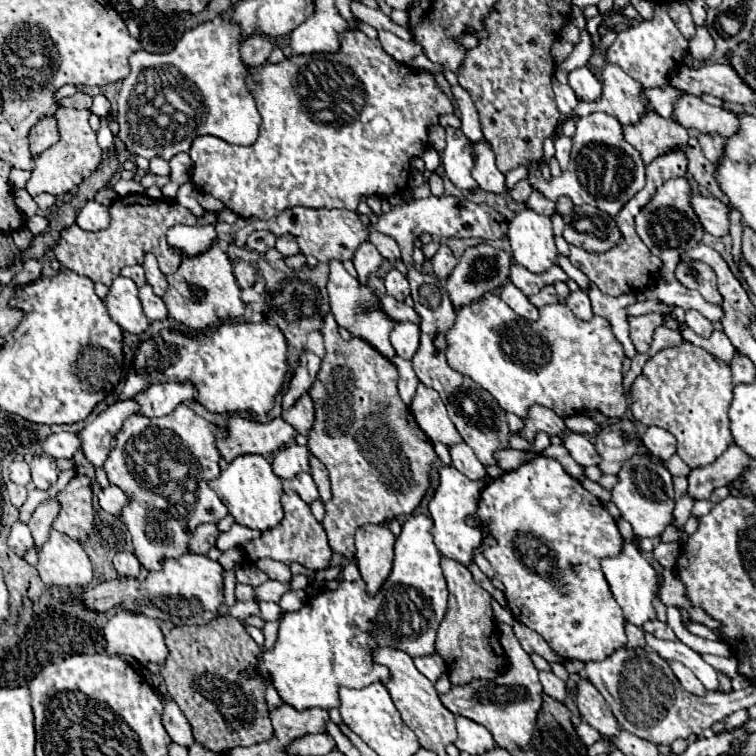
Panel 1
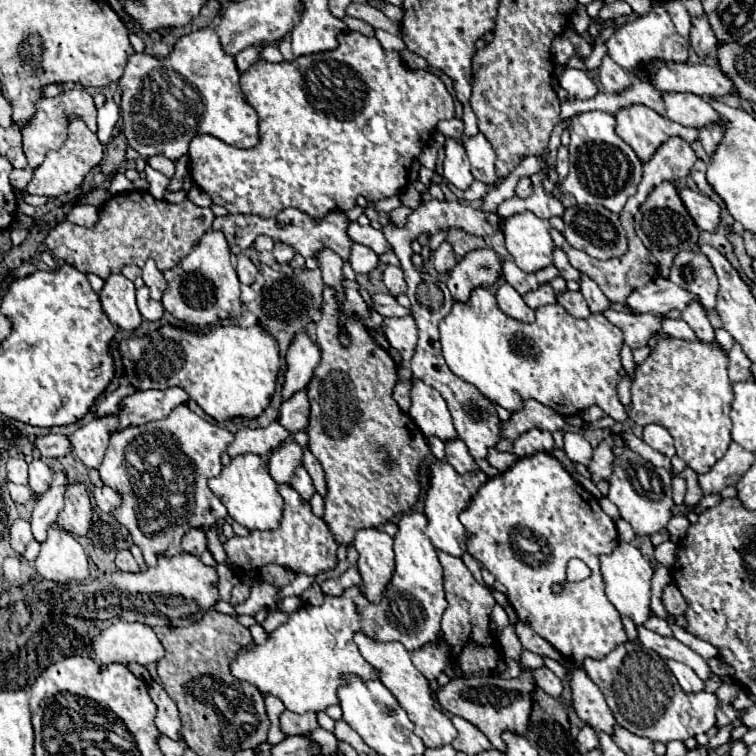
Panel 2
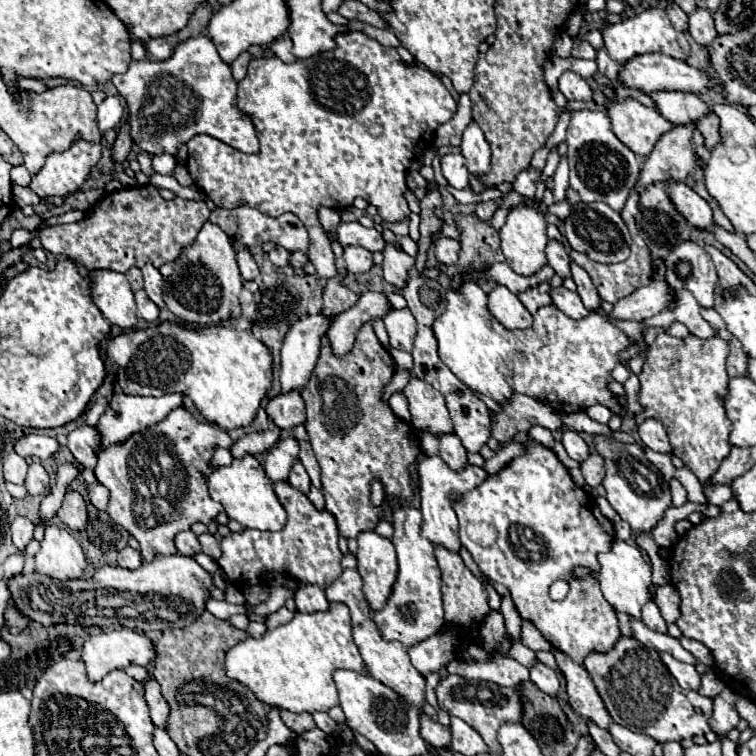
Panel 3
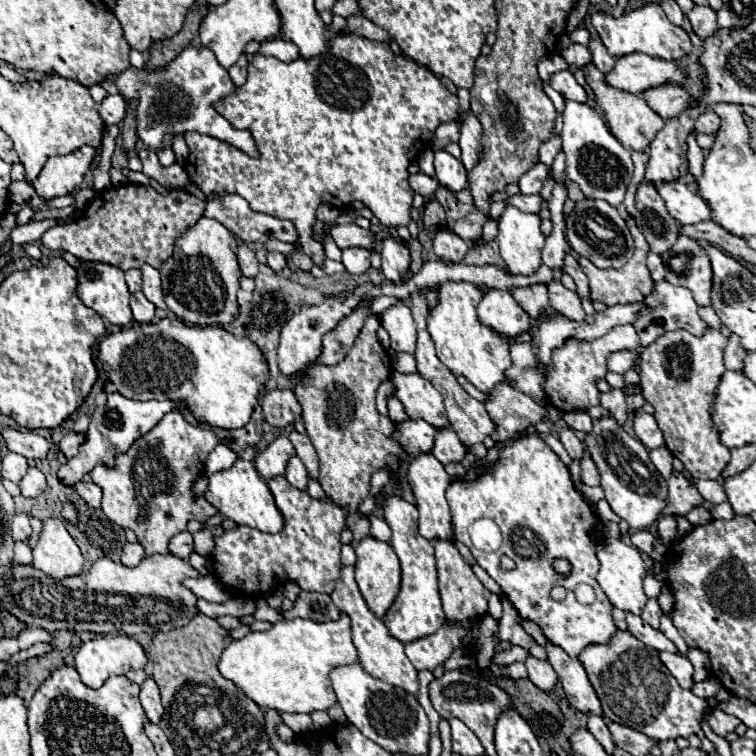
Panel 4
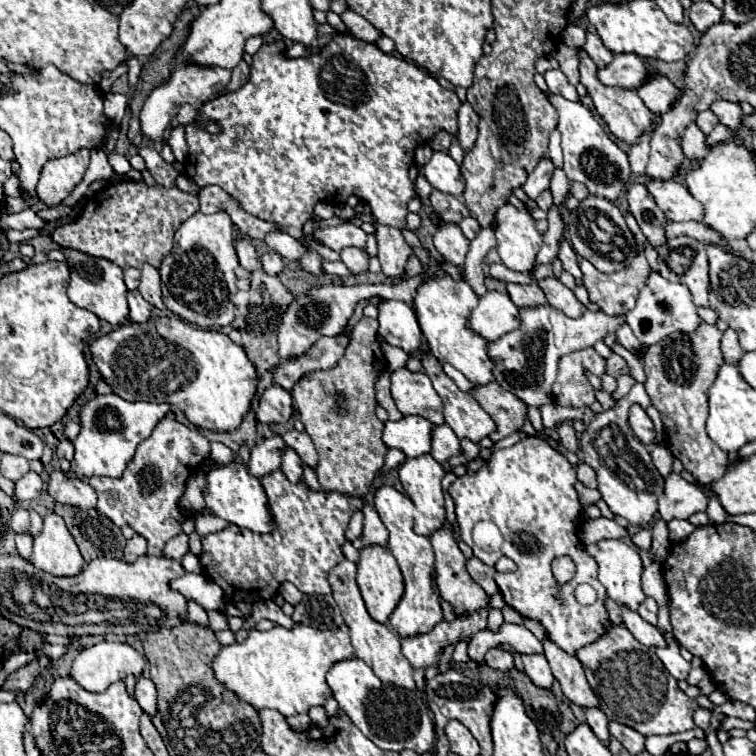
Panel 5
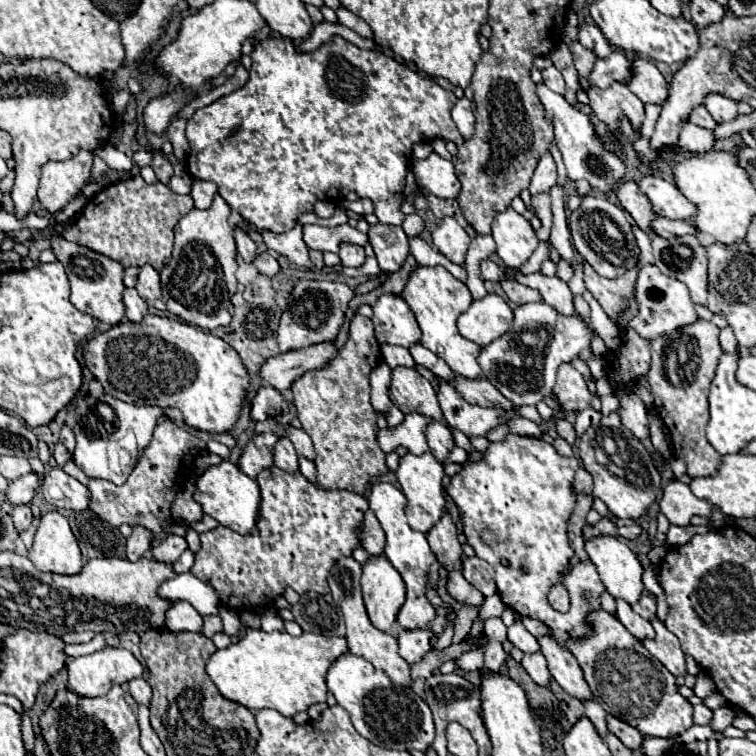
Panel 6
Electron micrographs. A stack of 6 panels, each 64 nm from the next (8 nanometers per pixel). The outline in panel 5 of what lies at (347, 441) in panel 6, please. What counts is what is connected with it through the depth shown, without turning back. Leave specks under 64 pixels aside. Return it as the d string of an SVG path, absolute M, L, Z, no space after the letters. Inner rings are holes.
M362 318L352 332L352 340L346 348L344 358L340 360L338 366L332 370L316 370L308 376L304 376L294 388L292 388L292 398L296 402L296 408L300 412L300 422L304 424L308 436L312 438L316 450L318 450L318 468L316 476L324 492L340 492L346 496L356 496L364 498L370 492L370 484L374 482L374 474L382 468L384 456L388 452L386 444L382 442L382 432L384 432L384 422L378 420L374 414L376 408L376 380L378 374L388 368L386 358L382 354L380 342L378 342L378 320L374 318Z

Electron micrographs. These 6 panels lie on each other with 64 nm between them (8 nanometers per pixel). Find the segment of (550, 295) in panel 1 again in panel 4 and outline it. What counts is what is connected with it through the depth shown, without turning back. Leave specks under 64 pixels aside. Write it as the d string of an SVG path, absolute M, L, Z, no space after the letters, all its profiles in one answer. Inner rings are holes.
M536 284L534 288L532 288L532 286L514 288L514 290L512 290L512 296L518 300L518 304L520 304L532 318L536 318L542 310L546 310L546 308L550 306L546 284Z

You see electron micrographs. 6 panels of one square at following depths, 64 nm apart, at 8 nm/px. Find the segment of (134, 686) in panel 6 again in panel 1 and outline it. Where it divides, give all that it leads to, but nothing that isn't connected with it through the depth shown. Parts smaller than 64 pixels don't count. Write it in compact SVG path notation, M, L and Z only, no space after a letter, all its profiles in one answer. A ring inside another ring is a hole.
M166 700L166 712L162 716L162 724L164 728L170 732L170 738L180 744L190 748L194 744L194 736L192 736L192 726L186 720L186 716L182 714L182 710L178 708L178 704L174 700Z

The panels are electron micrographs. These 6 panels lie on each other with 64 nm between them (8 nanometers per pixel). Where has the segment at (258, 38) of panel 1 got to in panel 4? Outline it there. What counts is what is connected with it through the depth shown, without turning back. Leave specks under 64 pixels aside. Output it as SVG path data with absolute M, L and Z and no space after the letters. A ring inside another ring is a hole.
M242 54L238 58L238 62L228 70L230 72L230 78L234 80L236 86L242 86L246 82L246 68L248 68L248 58L246 58L246 54Z

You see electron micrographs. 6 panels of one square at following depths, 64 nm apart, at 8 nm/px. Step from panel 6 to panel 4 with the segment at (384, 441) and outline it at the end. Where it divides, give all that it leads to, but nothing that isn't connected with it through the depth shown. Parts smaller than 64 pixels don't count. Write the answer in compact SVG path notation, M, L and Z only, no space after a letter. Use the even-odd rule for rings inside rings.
M406 420L396 424L394 438L402 444L402 448L408 452L408 456L418 456L422 452L428 452L434 446L436 428L426 424L424 420Z

